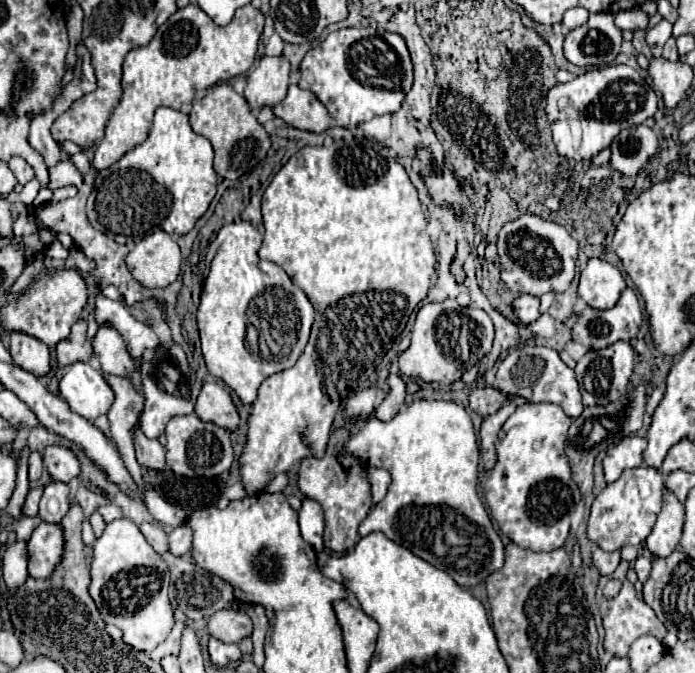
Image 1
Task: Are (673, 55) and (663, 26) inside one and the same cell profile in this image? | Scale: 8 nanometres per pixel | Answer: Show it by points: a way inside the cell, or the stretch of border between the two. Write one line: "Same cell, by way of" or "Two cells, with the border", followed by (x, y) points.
Two cells, with the border (662, 57), (665, 43), (671, 36), (673, 36)

